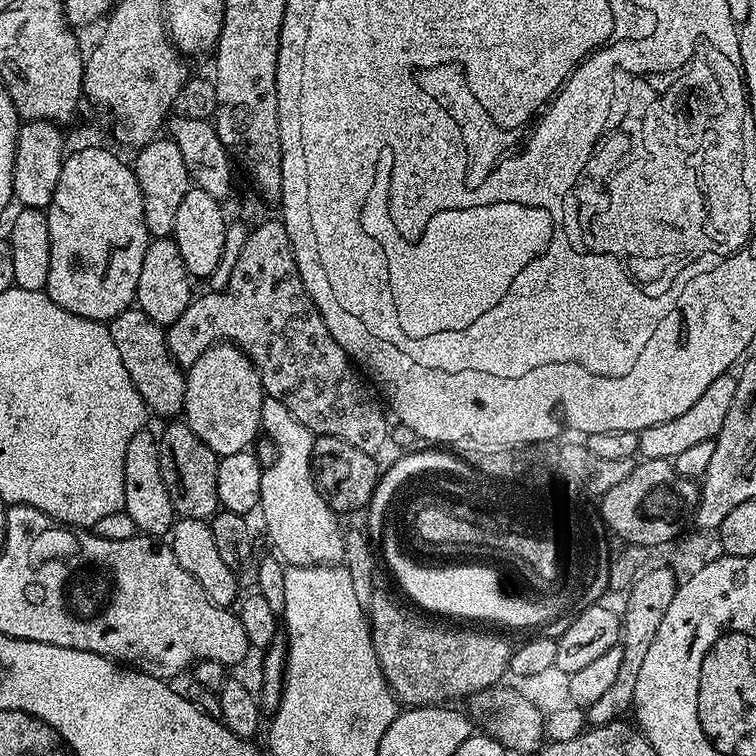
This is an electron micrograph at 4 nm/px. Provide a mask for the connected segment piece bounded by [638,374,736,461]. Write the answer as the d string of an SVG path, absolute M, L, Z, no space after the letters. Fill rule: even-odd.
M725 374L714 378L704 393L694 401L678 418L670 418L670 422L658 422L658 426L646 426L638 438L638 453L646 460L670 460L678 458L685 450L691 450L697 442L715 440L722 430L722 422L726 422L726 414L730 414L730 405L734 403L736 376Z

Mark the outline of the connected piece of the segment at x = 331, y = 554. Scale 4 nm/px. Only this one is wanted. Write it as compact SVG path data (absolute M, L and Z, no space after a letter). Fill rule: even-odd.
M265 399L262 406L260 426L265 437L272 440L276 447L276 460L262 471L260 483L259 515L264 515L264 528L268 531L268 540L273 544L275 555L285 565L310 566L311 564L336 564L344 558L344 532L338 521L337 513L324 501L324 495L312 477L312 441L314 434L282 402Z

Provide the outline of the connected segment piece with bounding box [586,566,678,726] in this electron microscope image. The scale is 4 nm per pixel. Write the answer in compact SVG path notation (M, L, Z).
M649 567L640 573L640 577L634 581L626 593L628 601L622 608L622 627L620 629L620 643L622 650L622 662L618 665L618 674L614 683L607 688L606 694L598 697L598 702L587 705L586 720L589 725L609 724L621 719L632 707L634 698L634 682L638 682L638 670L642 670L642 661L650 651L650 642L654 642L654 634L658 634L658 626L662 626L662 618L666 618L666 609L670 602L674 602L674 594L678 587L678 581L671 567Z

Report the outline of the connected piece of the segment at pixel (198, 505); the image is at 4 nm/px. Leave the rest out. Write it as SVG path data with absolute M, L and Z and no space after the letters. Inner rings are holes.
M168 422L158 436L158 462L162 470L162 482L166 482L166 494L170 494L172 511L180 518L198 518L211 521L220 508L218 498L217 454L190 430L186 422Z

